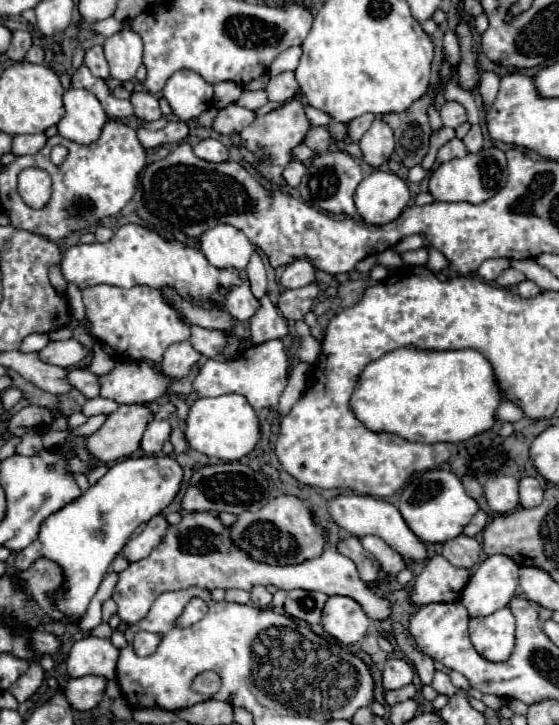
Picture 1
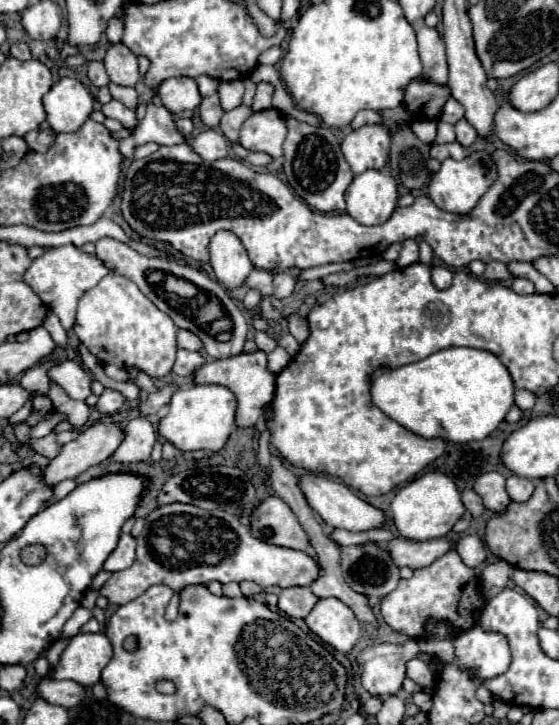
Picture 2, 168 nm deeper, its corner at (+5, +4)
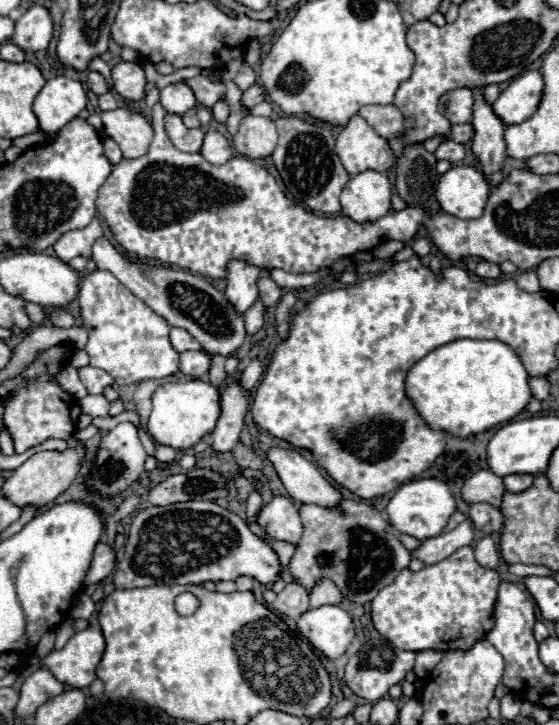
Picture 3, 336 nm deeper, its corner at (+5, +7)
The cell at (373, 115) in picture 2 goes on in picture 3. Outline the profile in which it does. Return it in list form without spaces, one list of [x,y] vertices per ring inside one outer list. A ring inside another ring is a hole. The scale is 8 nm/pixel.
[[[393,104],[363,106],[359,110],[359,116],[363,116],[369,122],[369,126],[383,138],[391,138],[391,136],[399,134],[403,128],[403,116]]]

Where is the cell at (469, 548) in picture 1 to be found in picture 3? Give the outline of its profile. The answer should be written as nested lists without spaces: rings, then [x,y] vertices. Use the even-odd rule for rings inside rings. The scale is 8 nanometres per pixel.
[[[485,536],[483,540],[479,540],[475,544],[475,556],[477,556],[477,562],[483,566],[483,568],[489,568],[489,570],[497,570],[499,564],[501,564],[501,556],[499,556],[499,550],[495,546],[495,540],[491,544],[491,536]]]

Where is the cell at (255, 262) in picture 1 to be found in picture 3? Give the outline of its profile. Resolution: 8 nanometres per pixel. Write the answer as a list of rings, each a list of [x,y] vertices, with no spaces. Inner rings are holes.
[[[257,300],[257,304],[253,304],[253,308],[249,308],[249,312],[245,314],[245,330],[249,336],[253,336],[261,326],[263,326],[263,304],[261,300]]]

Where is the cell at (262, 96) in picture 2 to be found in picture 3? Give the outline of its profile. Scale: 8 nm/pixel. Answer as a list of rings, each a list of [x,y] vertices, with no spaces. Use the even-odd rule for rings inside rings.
[[[251,86],[249,90],[243,92],[243,98],[241,98],[241,104],[247,106],[247,108],[253,108],[257,104],[261,104],[265,100],[265,92],[261,92],[261,86]]]

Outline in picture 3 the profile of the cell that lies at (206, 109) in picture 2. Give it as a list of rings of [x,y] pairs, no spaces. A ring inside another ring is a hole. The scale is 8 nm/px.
[[[195,76],[195,78],[189,78],[189,80],[183,80],[195,94],[197,102],[211,108],[217,100],[223,98],[223,92],[225,92],[225,84],[223,82],[211,82],[203,76]]]

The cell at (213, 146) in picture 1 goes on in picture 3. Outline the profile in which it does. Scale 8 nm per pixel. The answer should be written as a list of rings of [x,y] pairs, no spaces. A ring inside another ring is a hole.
[[[209,130],[205,134],[205,142],[203,142],[203,148],[201,148],[201,156],[215,164],[215,166],[221,166],[225,164],[227,160],[233,158],[233,148],[231,148],[231,142],[225,134],[217,132],[217,130]]]

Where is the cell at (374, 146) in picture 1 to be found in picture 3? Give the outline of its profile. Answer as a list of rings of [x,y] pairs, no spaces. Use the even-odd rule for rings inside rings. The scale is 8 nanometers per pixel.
[[[355,114],[335,140],[335,152],[343,162],[349,176],[365,170],[385,172],[395,164],[395,156],[383,136],[377,136],[373,128]]]

